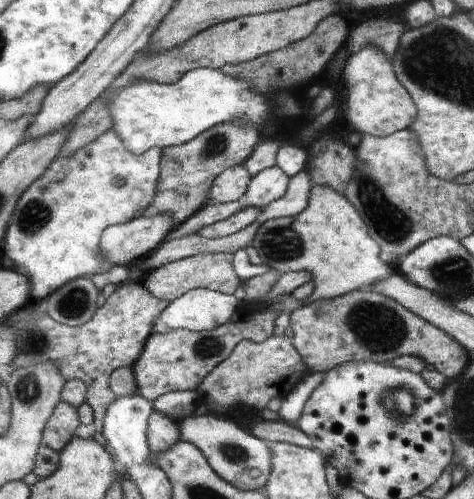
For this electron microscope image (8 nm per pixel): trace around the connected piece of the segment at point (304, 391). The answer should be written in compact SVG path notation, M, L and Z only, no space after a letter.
M308 372L292 392L283 398L282 415L286 421L294 421L294 424L298 422L306 401L314 392L314 389L321 385L325 376L325 372Z

